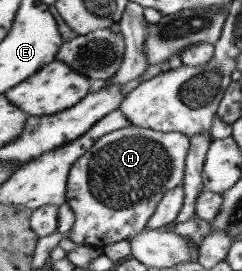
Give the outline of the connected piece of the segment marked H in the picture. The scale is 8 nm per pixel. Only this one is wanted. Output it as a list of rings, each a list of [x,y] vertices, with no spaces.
[[[131,125],[103,136],[78,163],[71,168],[67,186],[67,203],[76,219],[69,231],[69,239],[79,245],[106,249],[111,244],[132,240],[147,227],[147,222],[171,190],[178,188],[185,177],[185,161],[191,139],[181,132],[160,132],[151,128]]]

